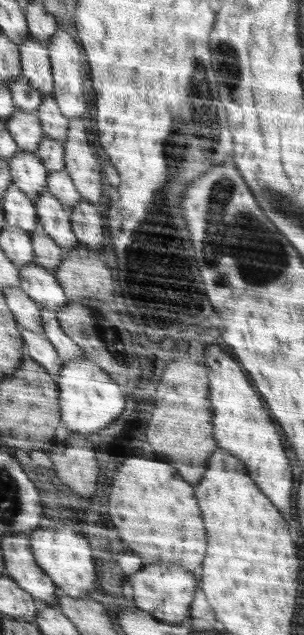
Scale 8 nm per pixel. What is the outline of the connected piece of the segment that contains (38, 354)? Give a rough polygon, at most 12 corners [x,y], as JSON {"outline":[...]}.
{"outline":[[21,325],[27,355],[60,377],[65,361],[45,334]]}

